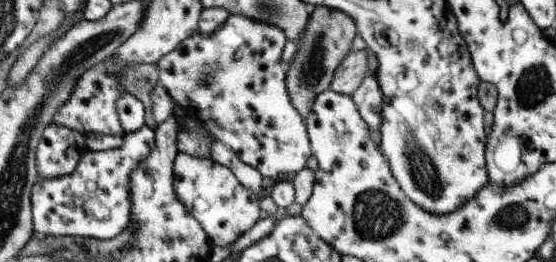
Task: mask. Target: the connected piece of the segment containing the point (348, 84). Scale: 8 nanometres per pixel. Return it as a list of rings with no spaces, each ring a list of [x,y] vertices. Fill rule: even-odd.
[[[365,50],[351,51],[336,67],[331,80],[331,89],[351,95],[368,74],[368,56]]]

